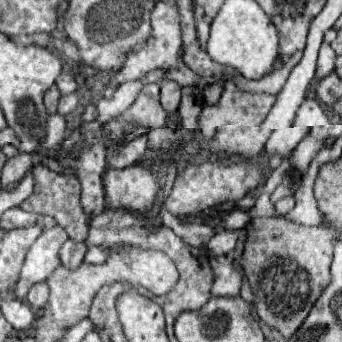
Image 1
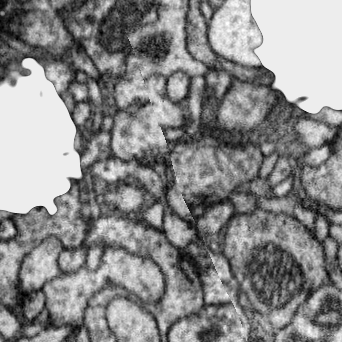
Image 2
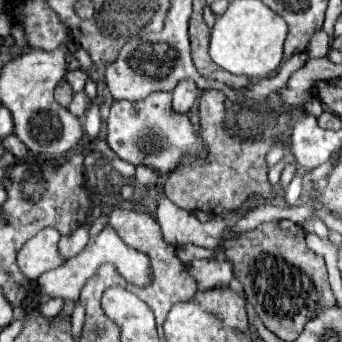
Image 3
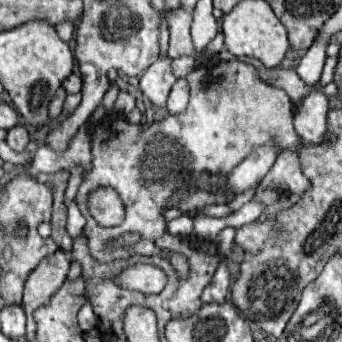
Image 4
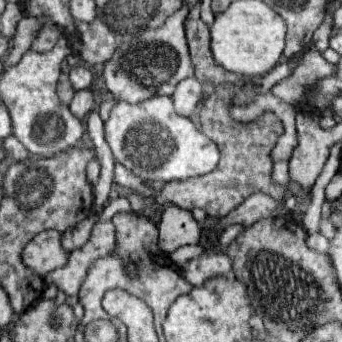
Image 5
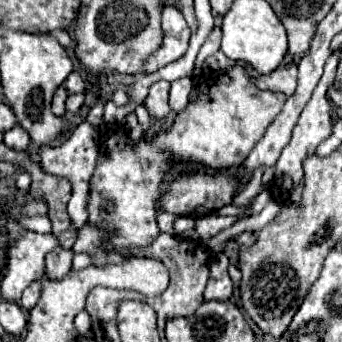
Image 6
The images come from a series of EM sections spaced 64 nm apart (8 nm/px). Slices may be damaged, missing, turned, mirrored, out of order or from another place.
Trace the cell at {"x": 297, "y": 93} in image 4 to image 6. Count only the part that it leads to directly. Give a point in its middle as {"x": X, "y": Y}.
{"x": 283, "y": 80}

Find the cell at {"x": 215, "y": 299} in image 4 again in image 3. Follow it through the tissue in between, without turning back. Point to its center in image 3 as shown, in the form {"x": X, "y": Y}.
{"x": 209, "y": 273}

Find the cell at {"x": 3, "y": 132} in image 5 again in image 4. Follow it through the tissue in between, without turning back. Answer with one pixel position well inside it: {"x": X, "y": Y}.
{"x": 5, "y": 117}

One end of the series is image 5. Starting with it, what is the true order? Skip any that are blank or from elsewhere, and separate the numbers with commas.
5, 3, 2, 1, 6, 4

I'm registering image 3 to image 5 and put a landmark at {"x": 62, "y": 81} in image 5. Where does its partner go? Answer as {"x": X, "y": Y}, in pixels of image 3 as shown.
{"x": 62, "y": 81}

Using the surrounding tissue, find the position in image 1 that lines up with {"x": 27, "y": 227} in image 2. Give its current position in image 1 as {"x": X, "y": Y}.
{"x": 33, "y": 216}

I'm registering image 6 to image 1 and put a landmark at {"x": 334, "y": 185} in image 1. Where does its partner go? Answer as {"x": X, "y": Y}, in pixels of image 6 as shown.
{"x": 325, "y": 186}

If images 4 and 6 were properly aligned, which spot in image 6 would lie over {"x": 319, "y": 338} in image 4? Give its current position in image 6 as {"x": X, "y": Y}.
{"x": 319, "y": 338}

